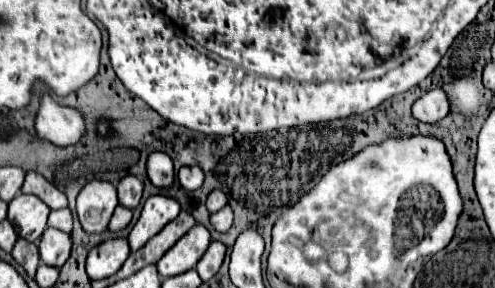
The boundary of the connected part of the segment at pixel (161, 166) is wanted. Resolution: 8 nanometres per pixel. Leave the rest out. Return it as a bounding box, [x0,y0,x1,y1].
[147,152,175,188]

